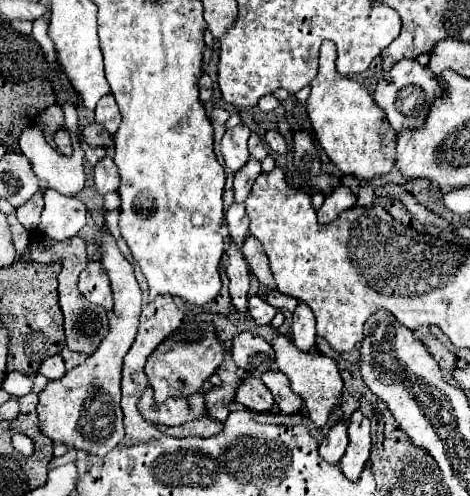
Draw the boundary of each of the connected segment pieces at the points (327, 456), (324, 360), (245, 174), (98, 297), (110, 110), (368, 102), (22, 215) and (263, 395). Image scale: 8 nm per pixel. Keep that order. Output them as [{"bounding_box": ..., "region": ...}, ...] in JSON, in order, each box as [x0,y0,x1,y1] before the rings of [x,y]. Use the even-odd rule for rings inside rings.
[{"bounding_box":[318,423,348,463],"region":[[[336,423],[328,435],[322,439],[318,453],[326,463],[338,463],[346,451],[348,445],[348,433],[346,433],[346,423]]]},{"bounding_box":[272,335,342,429],"region":[[[278,335],[274,337],[272,341],[272,347],[274,347],[274,353],[276,353],[276,363],[280,367],[280,371],[290,379],[290,385],[292,389],[296,389],[296,393],[300,393],[300,397],[304,399],[304,405],[306,405],[306,411],[308,411],[308,417],[314,421],[314,425],[318,429],[322,429],[326,423],[328,423],[328,417],[332,413],[332,409],[336,407],[336,403],[340,401],[342,397],[342,377],[338,373],[338,367],[336,367],[336,361],[330,359],[330,357],[324,357],[322,353],[318,351],[300,351],[290,339],[286,339],[284,335]]]},{"bounding_box":[234,159,262,203],"region":[[[250,159],[246,163],[244,169],[240,169],[236,175],[234,175],[234,197],[238,203],[246,201],[246,197],[250,195],[252,191],[252,185],[256,181],[256,177],[262,173],[262,167],[260,167],[260,161],[256,159]]]},{"bounding_box":[78,261,114,311],"region":[[[88,261],[88,267],[80,275],[78,291],[90,303],[96,303],[96,305],[104,307],[106,311],[112,311],[112,307],[114,307],[112,291],[110,291],[110,283],[108,283],[108,277],[102,271],[100,261]]]},{"bounding_box":[96,95,122,135],"region":[[[104,95],[96,107],[96,121],[102,123],[110,135],[116,133],[120,121],[122,121],[122,115],[118,111],[118,105],[116,105],[116,99],[112,95]]]},{"bounding_box":[306,41,398,179],"region":[[[324,41],[320,47],[320,71],[312,81],[312,91],[306,101],[314,139],[344,175],[352,175],[356,179],[386,175],[396,163],[398,133],[392,131],[386,113],[374,103],[368,89],[358,81],[340,75],[334,63],[336,47],[332,41]]]},{"bounding_box":[16,191,44,229],"region":[[[38,191],[34,193],[32,199],[28,199],[28,203],[20,205],[16,209],[16,217],[18,221],[26,227],[26,229],[36,229],[38,227],[38,221],[40,221],[40,213],[44,209],[44,197],[42,197],[44,191]]]},{"bounding_box":[236,375,274,413],"region":[[[248,375],[236,393],[236,403],[244,405],[250,411],[266,413],[274,407],[274,397],[268,391],[268,387],[254,375]]]}]

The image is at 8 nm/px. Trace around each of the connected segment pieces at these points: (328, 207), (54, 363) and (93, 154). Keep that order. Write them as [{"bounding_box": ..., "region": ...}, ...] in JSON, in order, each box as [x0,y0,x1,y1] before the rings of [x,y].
[{"bounding_box":[318,185,356,223],"region":[[[338,185],[332,189],[330,195],[326,195],[322,207],[318,209],[318,221],[320,223],[330,223],[332,219],[336,219],[342,211],[350,209],[356,205],[356,197],[354,193],[346,187],[346,185]]]},{"bounding_box":[38,355,66,381],"region":[[[52,355],[52,357],[44,359],[44,361],[42,361],[42,365],[40,365],[40,369],[38,369],[38,373],[40,373],[40,375],[44,375],[46,379],[50,379],[50,381],[60,379],[60,377],[66,373],[62,355]]]},{"bounding_box":[80,141,106,165],"region":[[[80,141],[80,147],[84,149],[84,155],[86,155],[86,159],[88,159],[90,165],[96,165],[96,163],[100,161],[100,157],[106,155],[104,147],[90,147],[90,145],[84,143],[84,141]]]}]

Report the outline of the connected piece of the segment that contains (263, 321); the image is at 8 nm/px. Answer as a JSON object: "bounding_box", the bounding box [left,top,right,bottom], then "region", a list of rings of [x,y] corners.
{"bounding_box":[248,295,276,327],"region":[[[252,295],[252,297],[248,299],[248,311],[250,311],[252,321],[254,321],[256,325],[260,325],[260,327],[270,325],[272,317],[276,315],[276,309],[274,309],[268,301],[264,301],[262,297],[258,297],[258,295]]]}

